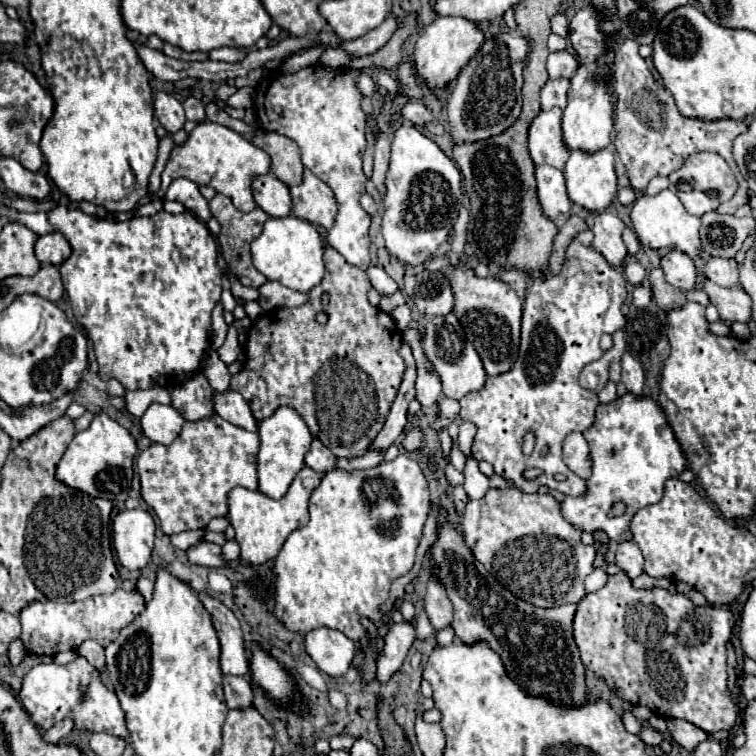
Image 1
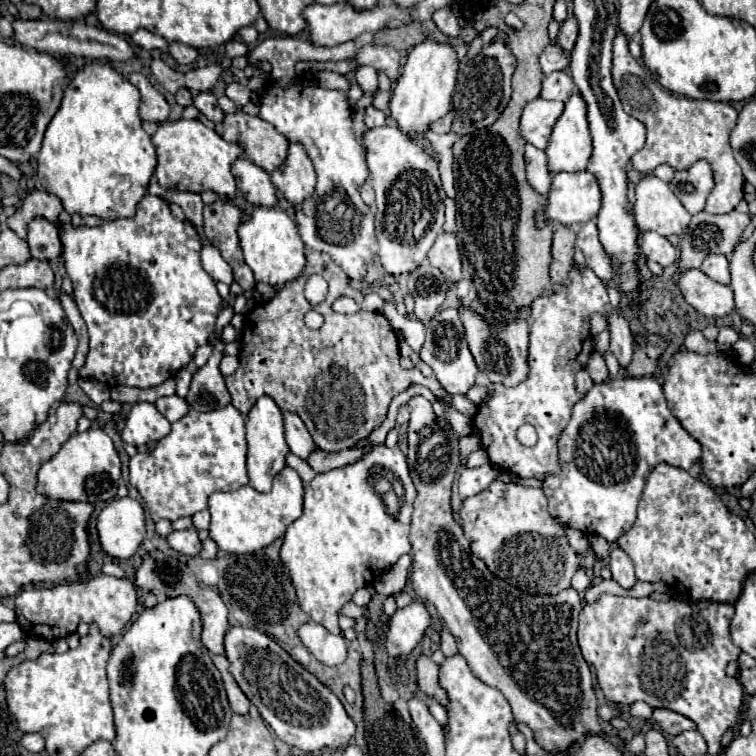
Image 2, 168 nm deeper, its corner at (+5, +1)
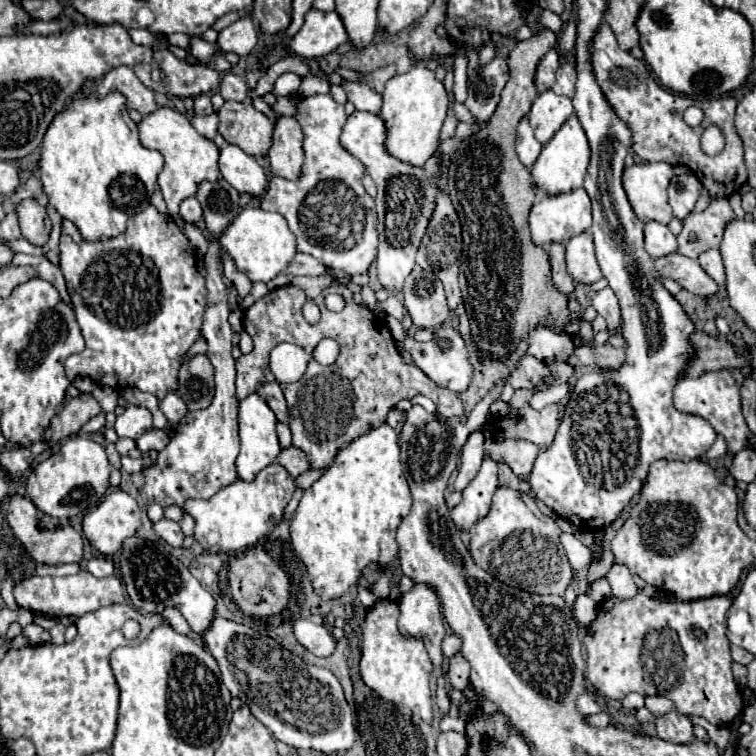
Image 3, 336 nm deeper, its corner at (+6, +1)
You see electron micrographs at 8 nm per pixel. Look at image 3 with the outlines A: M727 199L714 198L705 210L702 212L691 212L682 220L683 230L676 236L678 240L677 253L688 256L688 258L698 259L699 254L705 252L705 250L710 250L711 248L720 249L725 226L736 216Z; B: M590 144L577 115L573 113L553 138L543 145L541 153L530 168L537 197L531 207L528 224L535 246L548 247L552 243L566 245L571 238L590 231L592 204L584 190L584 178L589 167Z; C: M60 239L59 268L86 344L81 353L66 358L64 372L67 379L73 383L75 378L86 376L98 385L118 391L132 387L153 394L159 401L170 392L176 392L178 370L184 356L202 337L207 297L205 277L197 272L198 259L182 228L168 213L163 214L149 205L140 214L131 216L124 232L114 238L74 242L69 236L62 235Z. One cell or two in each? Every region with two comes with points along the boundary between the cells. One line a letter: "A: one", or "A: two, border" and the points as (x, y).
A: one
B: two, border (583, 187), (581, 186), (577, 189), (555, 195), (539, 192)
C: one

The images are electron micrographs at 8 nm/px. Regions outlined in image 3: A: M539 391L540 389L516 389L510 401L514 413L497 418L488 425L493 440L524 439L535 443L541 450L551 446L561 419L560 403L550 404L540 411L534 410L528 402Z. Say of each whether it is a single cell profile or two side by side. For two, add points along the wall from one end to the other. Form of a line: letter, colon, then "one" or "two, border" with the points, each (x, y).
A: one

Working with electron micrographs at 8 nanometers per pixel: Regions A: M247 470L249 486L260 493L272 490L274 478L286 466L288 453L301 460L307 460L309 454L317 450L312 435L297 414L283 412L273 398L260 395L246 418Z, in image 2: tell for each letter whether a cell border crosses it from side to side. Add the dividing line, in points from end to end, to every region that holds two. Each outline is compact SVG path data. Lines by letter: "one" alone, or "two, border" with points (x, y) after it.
A: two, border (283, 412), (285, 441), (291, 452)

